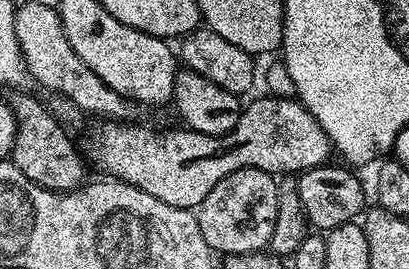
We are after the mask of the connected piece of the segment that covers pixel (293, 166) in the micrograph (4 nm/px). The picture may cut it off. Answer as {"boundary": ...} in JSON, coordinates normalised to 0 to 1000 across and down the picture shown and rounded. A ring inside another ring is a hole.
{"boundary":[[[650,353],[606,379],[592,401],[572,480],[535,502],[496,502],[450,472],[381,494],[355,465],[313,465],[306,442],[257,442],[244,457],[249,465],[230,487],[218,524],[218,584],[257,639],[249,647],[308,673],[313,688],[359,710],[359,725],[379,725],[379,740],[440,777],[479,781],[538,669],[587,628],[628,625],[665,651],[726,651],[773,613],[797,610],[809,572],[804,509],[790,472],[780,472],[775,446],[716,361]]]}

